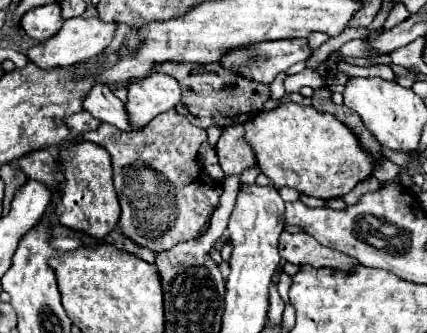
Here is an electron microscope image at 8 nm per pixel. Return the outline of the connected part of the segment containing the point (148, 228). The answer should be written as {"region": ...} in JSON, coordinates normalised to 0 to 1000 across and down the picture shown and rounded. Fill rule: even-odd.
{"region":[[[412,330],[365,348],[328,396],[286,396],[262,372],[234,372],[192,408],[253,450],[267,505],[267,559],[286,649],[272,679],[281,703],[356,757],[393,751],[422,727],[454,721],[487,691],[496,637],[511,625],[520,553],[496,541],[468,480],[464,444],[482,420],[482,390],[440,366]]]}

